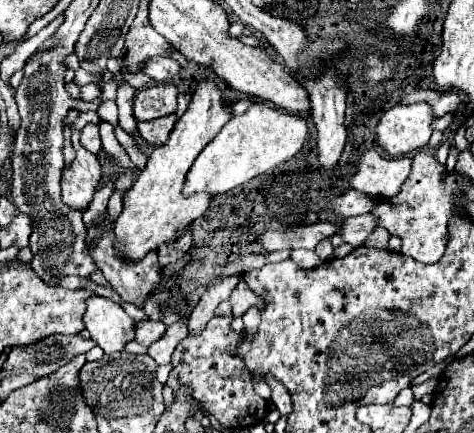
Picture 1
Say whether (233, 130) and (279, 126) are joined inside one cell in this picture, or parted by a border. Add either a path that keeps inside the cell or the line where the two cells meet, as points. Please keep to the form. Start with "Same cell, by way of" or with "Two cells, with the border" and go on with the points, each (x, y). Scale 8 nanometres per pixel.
Same cell, by way of (254, 123)

